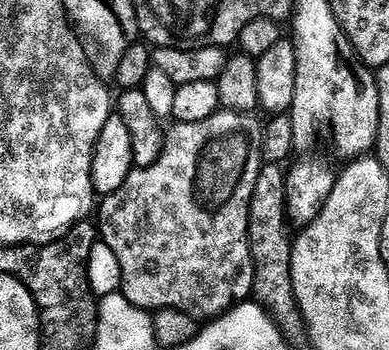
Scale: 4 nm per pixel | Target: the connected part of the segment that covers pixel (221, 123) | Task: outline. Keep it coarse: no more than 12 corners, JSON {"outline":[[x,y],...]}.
{"outline":[[187,123],[100,202],[135,307],[208,323],[235,304],[253,182],[199,187]]}

